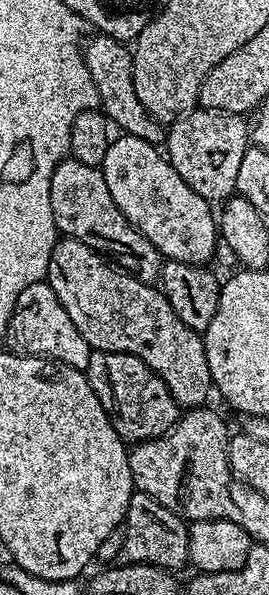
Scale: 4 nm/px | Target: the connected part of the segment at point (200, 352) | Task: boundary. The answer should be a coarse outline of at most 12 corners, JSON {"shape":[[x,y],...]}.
{"shape":[[94,248],[47,282],[90,349],[139,358],[182,409],[214,391],[202,333]]}

